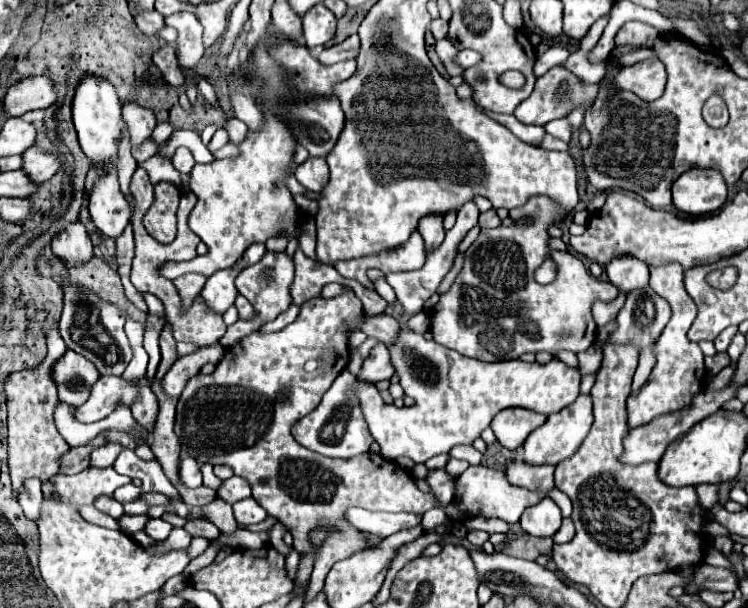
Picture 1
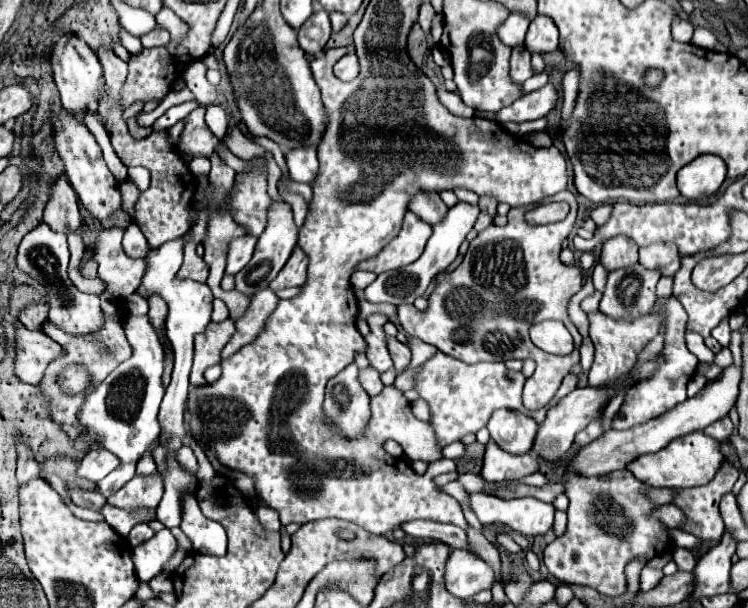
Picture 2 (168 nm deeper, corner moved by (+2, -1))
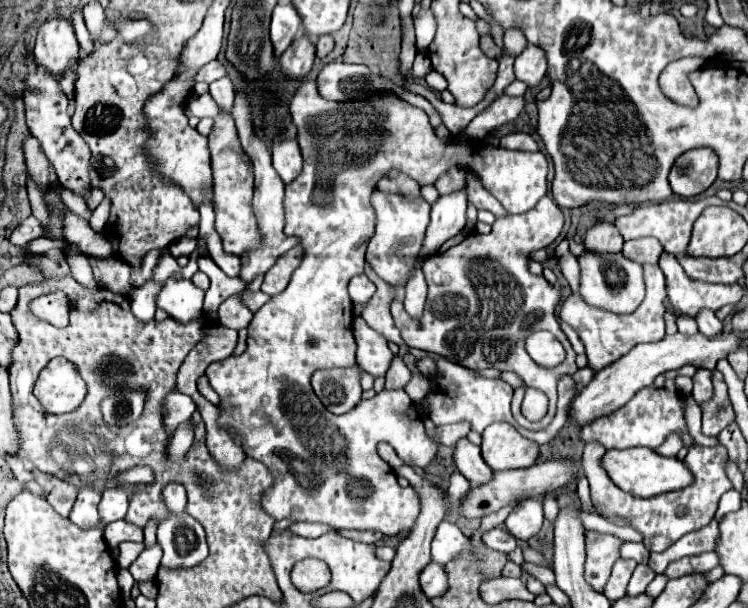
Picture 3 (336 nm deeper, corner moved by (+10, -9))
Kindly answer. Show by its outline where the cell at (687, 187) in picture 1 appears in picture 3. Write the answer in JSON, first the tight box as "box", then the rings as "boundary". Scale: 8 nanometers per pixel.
{"box":[670,148,718,198],"boundary":[[[694,148],[676,158],[670,170],[672,192],[684,198],[696,196],[716,180],[718,174],[718,156],[712,148]]]}

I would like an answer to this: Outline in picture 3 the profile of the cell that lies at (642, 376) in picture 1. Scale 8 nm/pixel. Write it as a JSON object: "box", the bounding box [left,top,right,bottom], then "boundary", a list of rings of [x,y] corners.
{"box":[582,442,732,552],"boundary":[[[592,442],[592,444],[586,444],[586,452],[582,458],[586,476],[588,476],[592,504],[598,506],[600,514],[606,518],[626,518],[630,522],[630,526],[642,534],[642,538],[644,538],[642,542],[650,552],[664,552],[668,546],[672,546],[684,534],[688,534],[692,530],[700,530],[708,522],[712,522],[720,496],[724,492],[732,490],[732,482],[724,470],[724,464],[728,462],[728,452],[722,444],[712,446],[712,448],[690,446],[690,450],[684,458],[684,464],[688,466],[688,470],[694,472],[692,484],[688,484],[686,488],[680,488],[676,492],[658,494],[654,498],[638,498],[638,496],[620,492],[620,488],[610,480],[606,471],[602,470],[602,466],[598,464],[600,458],[604,456],[604,452],[606,450],[600,444]]]}

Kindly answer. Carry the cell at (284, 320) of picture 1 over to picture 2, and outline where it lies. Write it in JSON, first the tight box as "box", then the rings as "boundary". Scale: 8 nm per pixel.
{"box":[222,288,280,360],"boundary":[[[270,288],[258,292],[250,300],[250,306],[248,306],[246,314],[236,320],[236,336],[232,336],[232,340],[224,346],[222,360],[232,356],[240,346],[244,346],[248,342],[254,342],[254,338],[258,338],[264,324],[268,322],[268,316],[276,310],[278,302],[280,302],[280,298]]]}

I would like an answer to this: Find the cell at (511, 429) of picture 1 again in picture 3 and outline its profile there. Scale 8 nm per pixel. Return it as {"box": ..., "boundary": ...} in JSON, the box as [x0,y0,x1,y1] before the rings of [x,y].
{"box":[482,422,540,470],"boundary":[[[506,422],[490,424],[482,434],[482,458],[492,470],[510,470],[510,468],[528,468],[532,466],[540,456],[540,446],[524,436],[518,434],[518,430]]]}

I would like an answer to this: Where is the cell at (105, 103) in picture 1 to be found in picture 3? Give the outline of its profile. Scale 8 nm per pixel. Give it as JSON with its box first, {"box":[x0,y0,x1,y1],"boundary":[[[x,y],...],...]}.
{"box":[34,18,78,74],"boundary":[[[48,18],[40,28],[36,36],[34,56],[36,64],[46,68],[52,74],[62,74],[70,62],[78,64],[78,40],[74,34],[74,28],[68,20],[60,18]]]}

